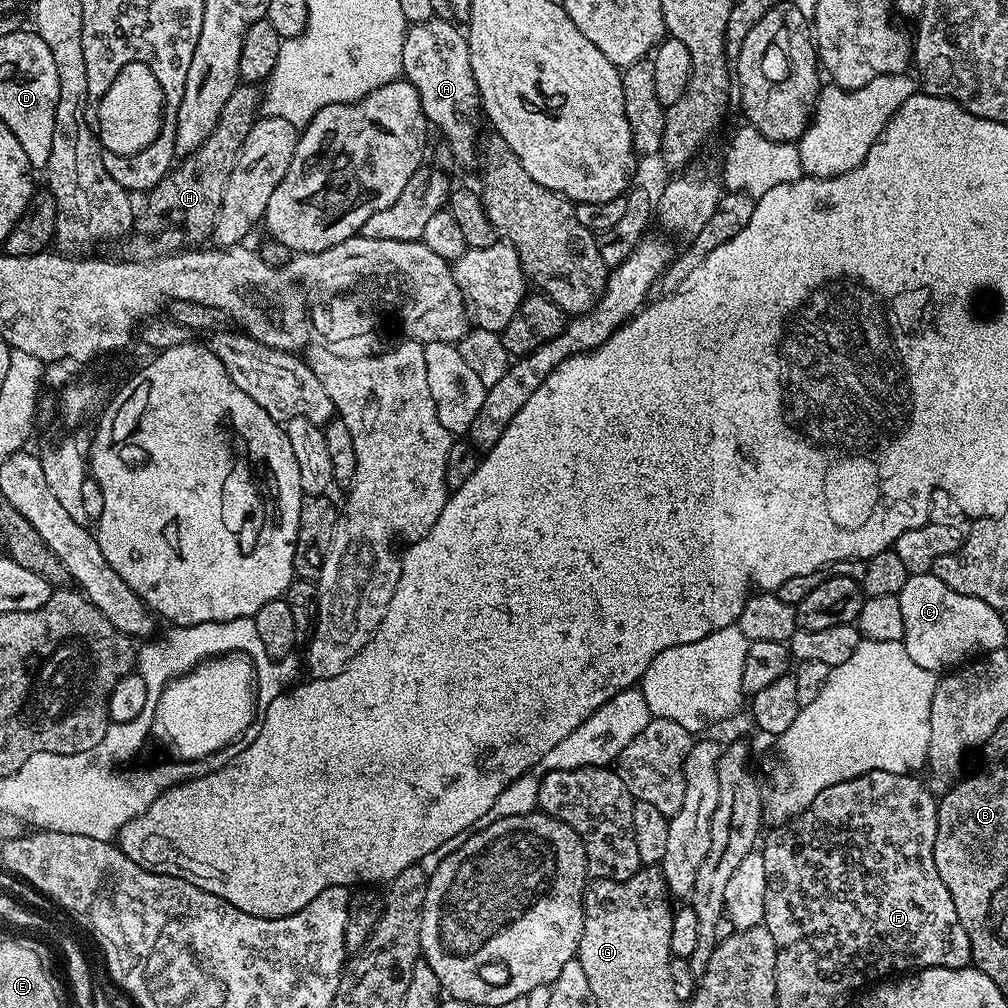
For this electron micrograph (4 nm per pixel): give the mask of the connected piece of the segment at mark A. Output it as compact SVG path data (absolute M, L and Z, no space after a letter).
M433 18L423 20L409 27L402 46L403 79L409 80L418 90L422 102L424 119L429 125L440 127L448 139L448 148L456 155L460 164L477 163L476 115L482 112L480 91L474 82L474 70L470 70L468 37L455 28L452 20Z

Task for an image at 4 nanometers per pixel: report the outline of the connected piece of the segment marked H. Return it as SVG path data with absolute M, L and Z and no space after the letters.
M243 82L237 84L226 106L222 106L222 114L218 114L218 122L214 130L210 130L210 138L206 138L202 146L183 157L147 193L146 210L134 220L137 229L159 234L169 226L176 226L172 224L181 224L192 240L204 240L207 236L209 239L213 235L216 219L222 210L222 198L226 195L226 182L230 182L230 174L234 174L234 166L246 142L246 134L250 134L256 124L261 99L262 92L257 85Z

